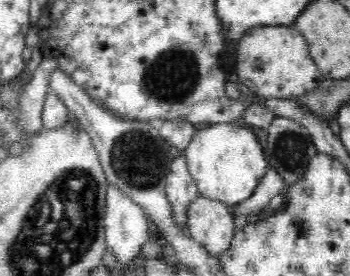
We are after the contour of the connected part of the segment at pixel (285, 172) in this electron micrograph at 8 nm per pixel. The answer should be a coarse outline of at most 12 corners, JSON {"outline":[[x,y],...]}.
{"outline":[[285,116],[268,126],[265,158],[286,187],[319,151]]}

